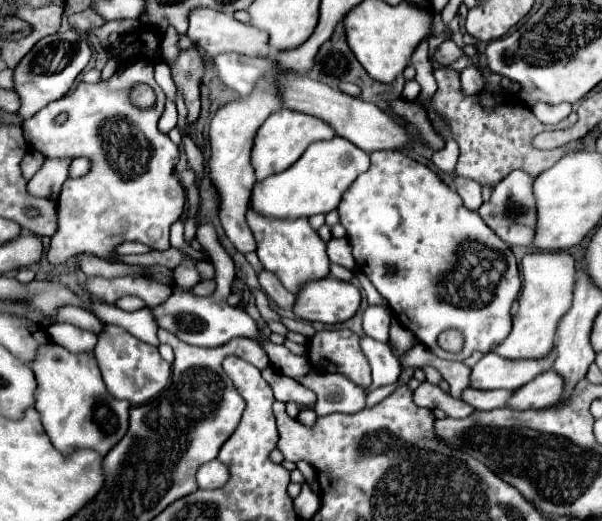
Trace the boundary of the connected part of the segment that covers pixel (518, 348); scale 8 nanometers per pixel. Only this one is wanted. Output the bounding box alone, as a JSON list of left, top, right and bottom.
[493,253,575,359]

